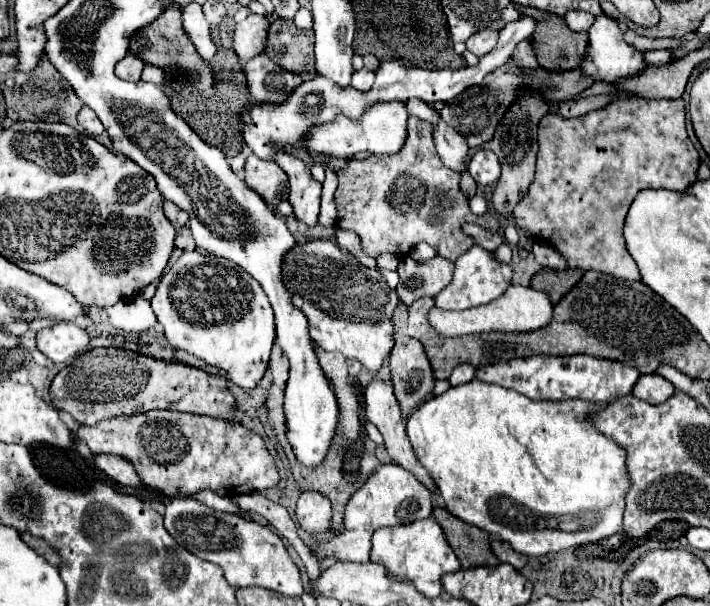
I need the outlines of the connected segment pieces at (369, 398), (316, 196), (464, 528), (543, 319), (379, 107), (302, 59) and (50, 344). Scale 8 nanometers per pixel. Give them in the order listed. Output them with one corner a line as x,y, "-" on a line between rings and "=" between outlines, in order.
372,380
372,382
368,384
368,388
364,390
364,398
366,398
366,406
364,406
366,418
368,418
372,424
376,424
376,428
378,428
380,434
384,436
384,446
386,446
388,456
394,460
394,464
398,464
398,466
402,466
404,470
412,472
422,486
426,486
432,494
436,494
436,484
434,484
432,476
430,476
430,474
426,472
426,468
418,462
418,458
414,456
414,450
412,450
412,446
410,446
410,442
408,442
406,424
404,424
404,420
402,420
402,412
400,412
398,400
396,400
396,396
394,396
394,392
392,392
392,384
390,384
390,382
382,382
382,380
=
276,154
274,160
290,178
288,202
292,204
296,220
304,222
306,226
316,226
320,212
322,184
312,178
308,166
300,158
288,154
=
434,508
434,518
444,528
444,534
456,552
462,568
472,566
496,566
500,560
490,550
490,534
464,520
452,516
446,508
=
510,286
504,296
482,304
478,308
468,308
460,312
446,312
442,308
430,310
432,328
444,336
464,336
464,334
482,334
482,332
532,332
544,328
552,320
552,302
548,294
534,288
=
376,102
374,106
366,108
358,120
350,120
348,116
340,114
328,126
316,126
312,134
308,134
308,152
316,154
330,154
338,158
346,158
358,152
370,154
396,154
406,142
408,136
408,110
404,102
=
278,18
268,30
266,54
294,74
314,74
314,32
300,30
292,20
=
56,322
36,334
36,344
52,362
72,362
86,352
88,332
74,322

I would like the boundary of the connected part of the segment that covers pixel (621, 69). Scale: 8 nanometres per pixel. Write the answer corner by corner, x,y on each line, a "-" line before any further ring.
606,14
596,16
594,24
588,30
588,36
590,36
588,54
586,54
584,62
580,64
586,76
592,76
596,80
602,80
602,82
610,82
612,84
618,78
626,78
626,76
632,76
636,72
640,72
646,66
646,62
642,58
642,52
638,52
636,48
632,48
632,46
628,46
624,42
622,30
618,28
618,22
614,18
608,18

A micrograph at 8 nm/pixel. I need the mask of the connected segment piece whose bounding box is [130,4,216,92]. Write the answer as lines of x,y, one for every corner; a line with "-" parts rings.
168,6
154,22
150,22
148,26
136,30
130,38
130,52
136,54
138,58
142,58
148,64
156,64
168,72
192,72
192,80
190,84
198,90
198,92
206,92
206,90
214,90
216,82
212,78
212,70
210,66
198,56
196,48
192,46
192,40
188,38
188,34
184,32
182,26
182,10
180,6

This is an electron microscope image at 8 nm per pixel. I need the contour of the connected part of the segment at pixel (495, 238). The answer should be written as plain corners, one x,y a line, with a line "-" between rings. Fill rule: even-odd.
464,226
464,232
470,234
478,246
492,250
492,252
504,242
504,238
500,234
494,234
490,230
482,230
480,226

